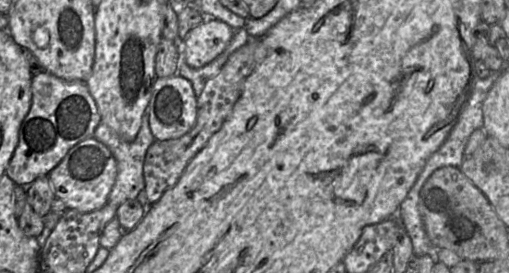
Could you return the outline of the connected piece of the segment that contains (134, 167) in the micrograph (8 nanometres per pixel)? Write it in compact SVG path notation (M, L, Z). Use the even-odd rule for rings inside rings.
M148 108L133 141L125 141L102 121L96 127L93 137L109 148L117 162L117 177L108 203L119 206L129 199L135 199L145 188L144 160L148 148L155 140L149 126Z

